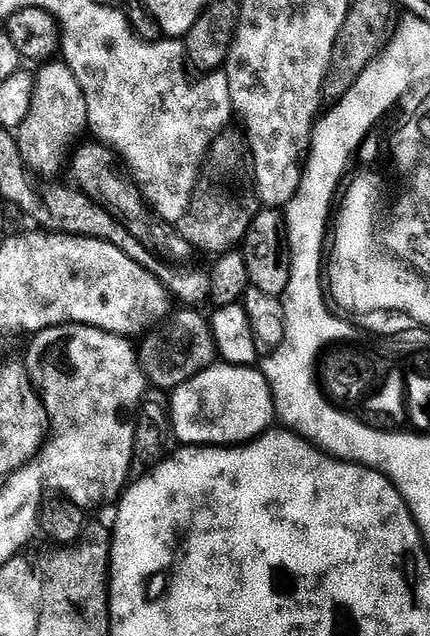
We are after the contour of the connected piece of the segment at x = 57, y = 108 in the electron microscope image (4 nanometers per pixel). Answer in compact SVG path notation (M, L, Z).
M54 58L45 61L41 66L43 67L40 72L38 70L35 75L35 98L31 104L31 111L17 131L22 133L22 138L44 138L46 136L57 144L72 141L72 143L75 143L77 141L76 133L79 132L80 127L89 125L88 101L85 89L80 83L77 73L67 61Z

